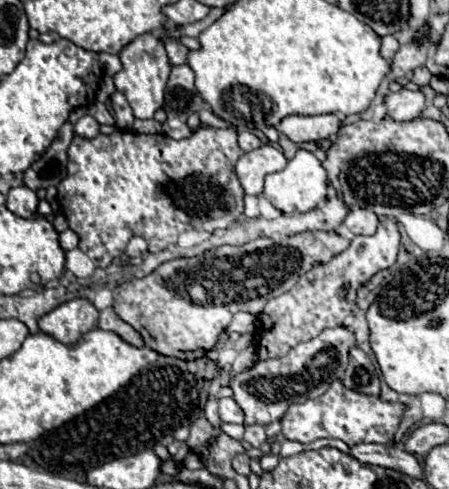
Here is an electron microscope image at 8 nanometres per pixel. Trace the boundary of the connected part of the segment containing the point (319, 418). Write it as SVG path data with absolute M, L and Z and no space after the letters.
M339 379L331 381L327 393L303 405L291 405L281 419L281 433L289 441L311 443L315 439L343 439L349 447L357 443L391 443L403 415L401 403L385 403L379 397L345 389Z

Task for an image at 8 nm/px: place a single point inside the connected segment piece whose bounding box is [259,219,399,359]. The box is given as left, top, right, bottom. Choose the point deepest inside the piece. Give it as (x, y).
(322, 298)

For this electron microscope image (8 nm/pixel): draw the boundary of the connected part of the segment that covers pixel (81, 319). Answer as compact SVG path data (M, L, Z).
M73 299L51 313L39 317L39 329L65 345L79 341L79 337L97 325L99 311L87 299Z

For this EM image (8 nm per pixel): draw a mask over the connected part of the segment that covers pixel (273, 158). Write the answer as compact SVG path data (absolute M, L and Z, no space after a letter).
M265 143L261 147L245 153L235 163L235 175L239 177L247 195L261 195L265 175L281 171L285 165L287 165L285 155L279 149L275 149L273 145Z

